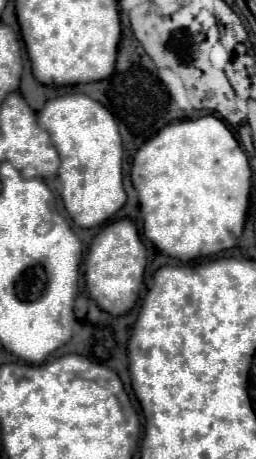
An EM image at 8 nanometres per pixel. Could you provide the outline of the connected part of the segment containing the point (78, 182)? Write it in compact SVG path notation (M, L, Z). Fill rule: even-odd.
M65 94L49 100L37 114L39 126L49 132L59 156L58 179L62 187L57 192L63 200L71 221L81 228L93 228L107 222L127 200L121 174L121 136L115 118L99 102L85 94Z

